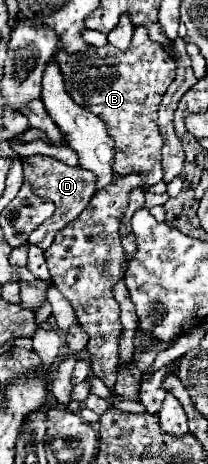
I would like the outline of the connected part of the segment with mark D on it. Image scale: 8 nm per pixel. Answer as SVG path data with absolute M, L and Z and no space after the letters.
M39 154L23 158L23 178L27 184L31 184L33 192L37 192L41 200L51 200L55 204L55 214L47 218L39 228L35 228L29 236L29 244L35 244L41 250L47 250L55 240L55 234L63 230L69 222L73 222L87 208L89 200L95 194L95 178L93 178L93 172L89 170L83 170L79 166L67 166L55 158L39 156Z

